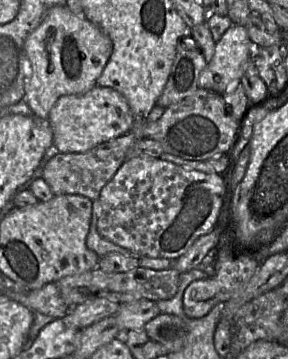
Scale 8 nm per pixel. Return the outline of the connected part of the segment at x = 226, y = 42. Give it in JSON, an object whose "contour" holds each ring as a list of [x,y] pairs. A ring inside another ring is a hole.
{"contour":[[[232,25],[215,43],[214,54],[200,74],[198,86],[223,94],[233,82],[240,82],[251,55],[254,44],[247,28]]]}

